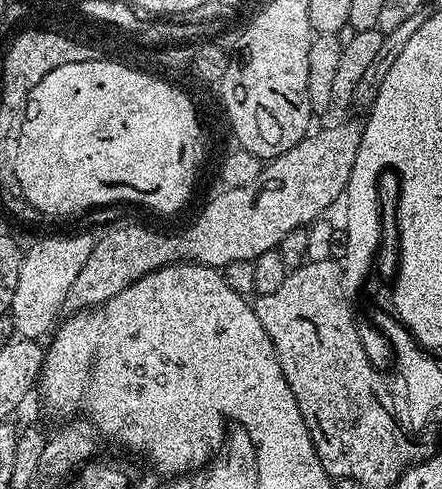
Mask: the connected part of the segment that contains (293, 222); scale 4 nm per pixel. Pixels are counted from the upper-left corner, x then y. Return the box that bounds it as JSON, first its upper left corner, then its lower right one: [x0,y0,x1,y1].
[60,122,362,318]

